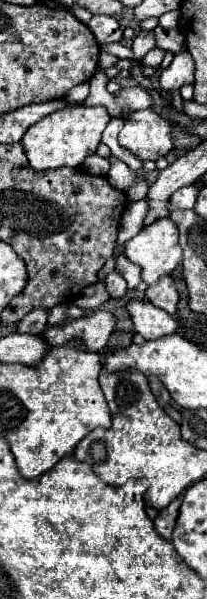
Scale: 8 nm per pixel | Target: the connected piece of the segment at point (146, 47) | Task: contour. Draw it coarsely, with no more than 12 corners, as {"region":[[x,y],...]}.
{"region":[[139,29],[133,39],[137,61],[155,47],[155,33]]}

